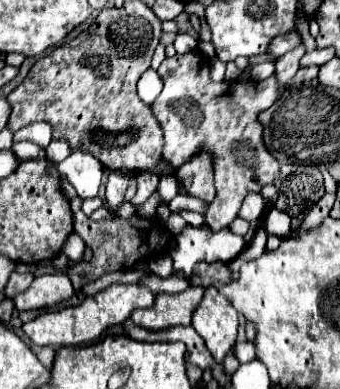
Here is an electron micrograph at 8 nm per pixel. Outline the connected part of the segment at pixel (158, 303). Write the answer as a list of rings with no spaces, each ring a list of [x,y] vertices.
[[[189,287],[177,295],[161,293],[155,297],[153,307],[133,311],[131,319],[135,325],[151,331],[161,331],[175,325],[189,325],[191,315],[203,297],[203,291],[203,287]]]

